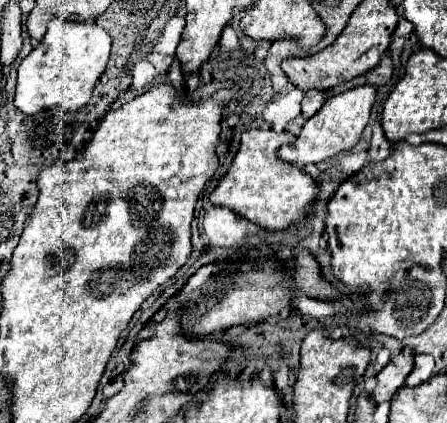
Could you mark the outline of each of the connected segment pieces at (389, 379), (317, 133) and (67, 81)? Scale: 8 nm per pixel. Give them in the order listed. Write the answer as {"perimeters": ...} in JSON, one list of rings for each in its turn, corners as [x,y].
{"perimeters":[[[[404,347],[398,355],[394,355],[390,359],[390,363],[376,375],[376,389],[372,391],[372,399],[374,403],[384,403],[384,401],[390,401],[396,391],[404,385],[408,373],[412,371],[414,367],[414,353]]],[[[362,85],[362,87],[348,89],[348,91],[332,97],[332,99],[328,99],[322,105],[322,109],[304,123],[296,141],[292,145],[284,145],[284,147],[278,149],[278,157],[286,163],[304,167],[308,163],[328,161],[338,153],[350,151],[352,147],[356,147],[364,127],[368,125],[370,111],[372,111],[372,105],[374,105],[374,97],[376,97],[376,89],[372,85]]],[[[58,17],[52,19],[42,41],[20,63],[14,105],[26,115],[34,115],[48,107],[60,107],[66,111],[84,107],[90,101],[94,85],[106,69],[110,43],[110,35],[96,23],[66,21]]]]}

